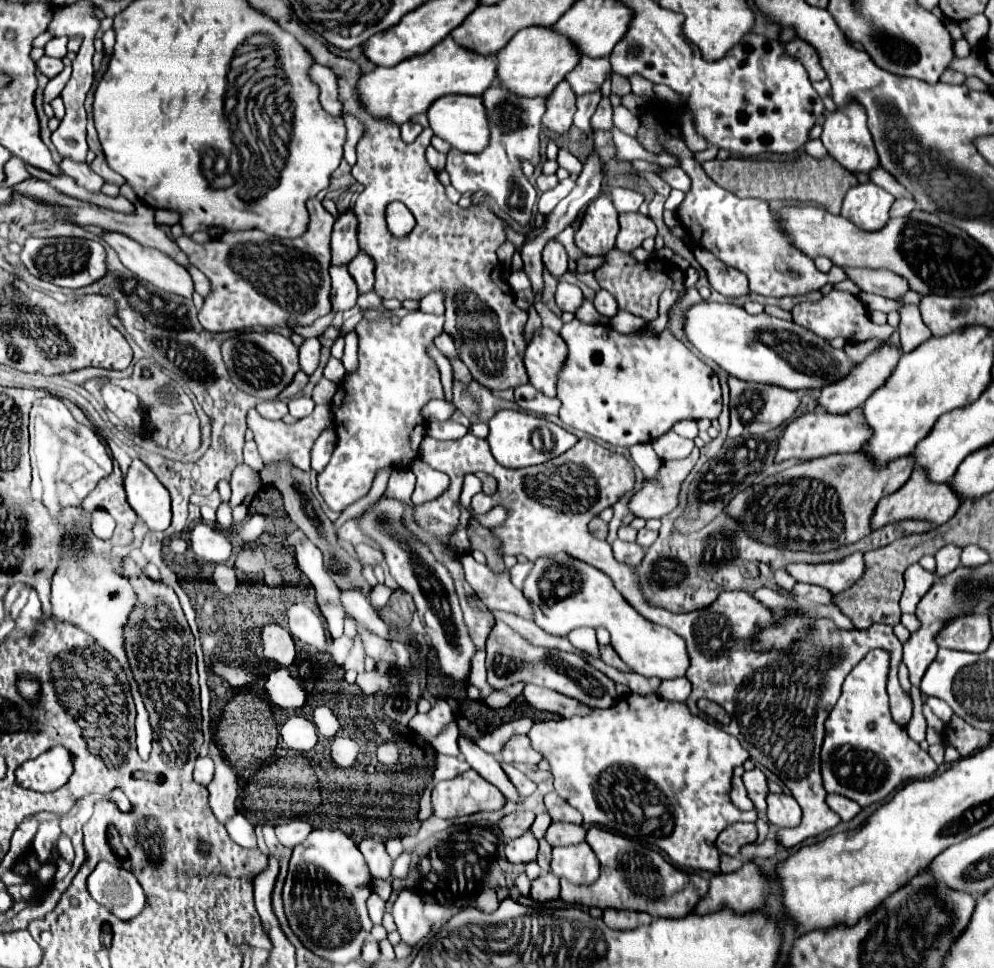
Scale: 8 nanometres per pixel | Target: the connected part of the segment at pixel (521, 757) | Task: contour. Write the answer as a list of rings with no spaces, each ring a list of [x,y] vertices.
[[[513,736],[507,744],[505,750],[497,756],[499,762],[527,762],[527,764],[539,764],[543,756],[531,748],[531,742],[527,736]]]

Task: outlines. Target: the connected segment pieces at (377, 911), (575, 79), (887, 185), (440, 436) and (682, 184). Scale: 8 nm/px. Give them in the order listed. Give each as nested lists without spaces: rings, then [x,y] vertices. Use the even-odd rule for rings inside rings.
[[[373,894],[369,900],[367,900],[367,906],[369,906],[369,912],[371,912],[371,920],[375,922],[375,924],[381,924],[381,918],[377,918],[375,920],[375,916],[381,916],[383,914],[383,902],[381,902],[381,898],[377,896],[377,894]]]
[[[583,56],[581,62],[577,64],[577,68],[565,76],[565,80],[573,88],[575,96],[581,96],[581,94],[599,90],[609,70],[611,70],[611,64],[609,64],[607,58]]]
[[[877,168],[875,172],[869,172],[869,180],[881,188],[885,188],[889,194],[893,194],[895,198],[911,198],[911,194],[883,168]]]
[[[451,420],[427,424],[427,436],[435,440],[457,440],[457,438],[463,438],[465,434],[467,434],[467,426],[461,426]]]
[[[677,166],[677,168],[665,168],[661,172],[661,178],[675,190],[687,192],[687,188],[691,188],[691,178]]]

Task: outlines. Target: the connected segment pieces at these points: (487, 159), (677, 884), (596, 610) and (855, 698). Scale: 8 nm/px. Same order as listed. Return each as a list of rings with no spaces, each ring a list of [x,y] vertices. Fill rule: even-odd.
[[[495,80],[487,92],[481,94],[483,106],[487,112],[487,124],[491,130],[489,144],[483,152],[463,153],[459,150],[447,152],[447,172],[451,178],[451,186],[465,192],[485,190],[507,214],[521,226],[529,224],[533,204],[537,200],[535,186],[525,178],[521,170],[521,160],[529,160],[533,166],[541,162],[539,154],[539,132],[541,132],[541,116],[545,114],[545,98],[523,100],[523,96],[515,96],[507,92],[507,88],[499,88],[499,80]]]
[[[591,826],[587,830],[587,844],[593,848],[601,862],[601,876],[591,886],[573,886],[561,880],[561,900],[565,904],[583,904],[623,910],[643,910],[653,918],[683,918],[693,912],[695,904],[707,894],[707,880],[701,876],[691,876],[669,864],[659,852],[643,846],[637,840],[623,838],[615,832]]]
[[[563,552],[555,556],[535,558],[533,570],[523,584],[523,594],[535,610],[535,624],[551,636],[567,636],[573,628],[581,626],[603,626],[605,630],[609,630],[611,646],[615,648],[619,658],[637,674],[669,680],[685,676],[689,668],[689,656],[681,636],[677,636],[669,628],[645,620],[613,586],[613,580],[607,574],[599,572],[591,564],[585,564],[583,560],[575,560],[573,556],[567,556]],[[559,586],[565,588],[567,594],[561,596]]]
[[[871,650],[845,678],[843,692],[825,720],[825,740],[821,746],[825,792],[847,796],[863,808],[885,800],[903,782],[933,776],[937,770],[931,756],[891,718],[885,690],[887,672],[889,654],[885,650]]]

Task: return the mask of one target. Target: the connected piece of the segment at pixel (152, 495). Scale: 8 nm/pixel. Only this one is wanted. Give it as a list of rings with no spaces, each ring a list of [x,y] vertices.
[[[135,458],[125,476],[127,502],[149,530],[167,530],[171,524],[169,490],[157,480],[149,466]]]

